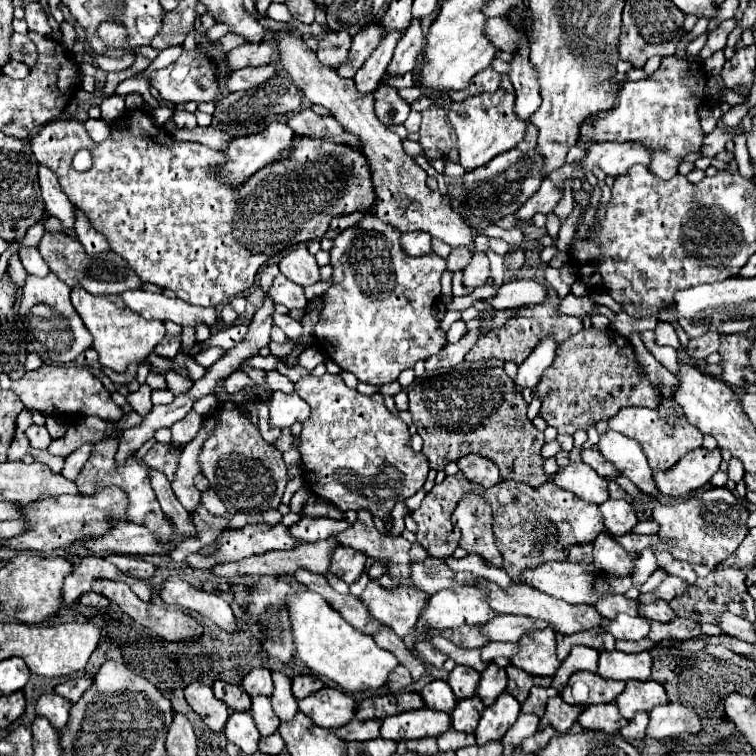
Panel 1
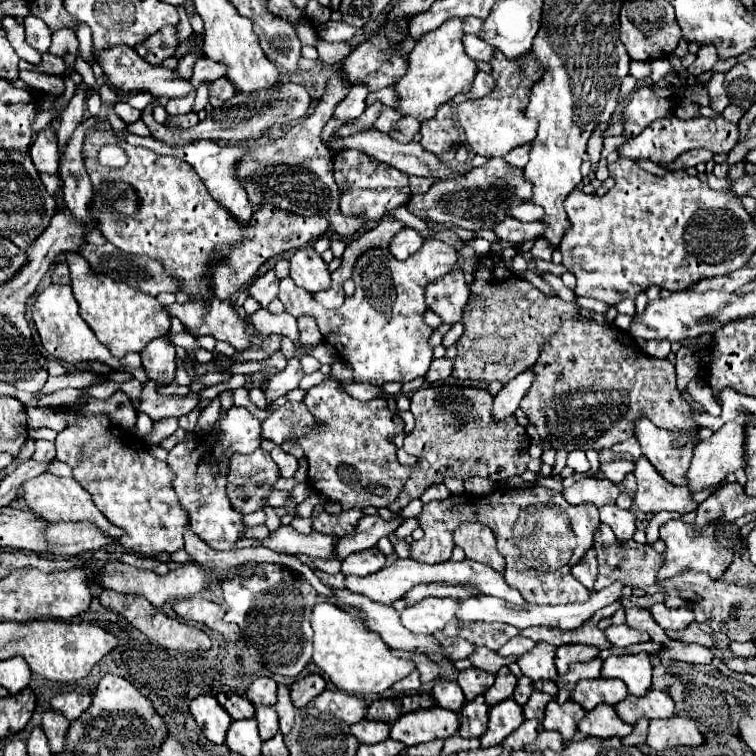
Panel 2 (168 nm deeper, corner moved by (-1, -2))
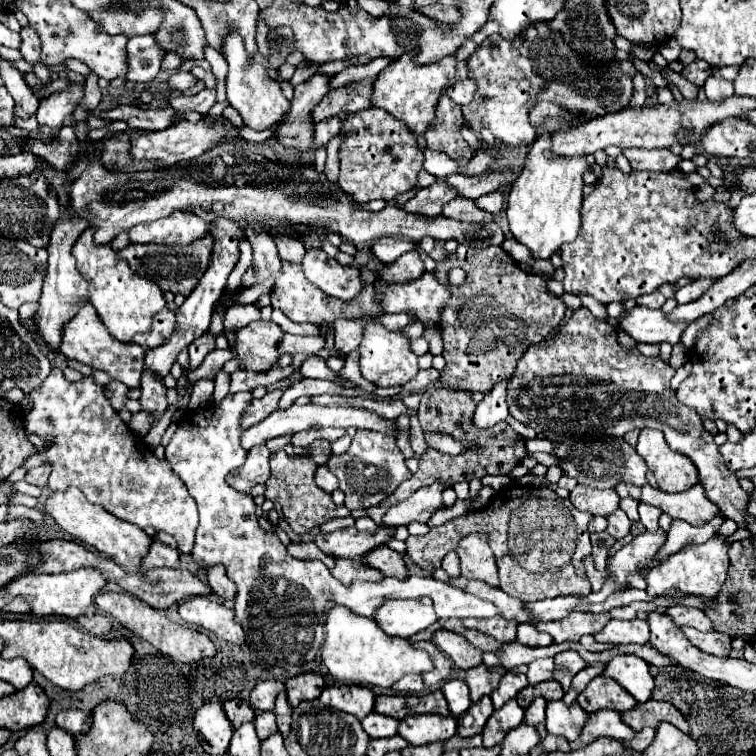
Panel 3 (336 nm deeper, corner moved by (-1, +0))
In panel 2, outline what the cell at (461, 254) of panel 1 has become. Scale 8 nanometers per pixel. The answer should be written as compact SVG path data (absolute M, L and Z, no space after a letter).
M457 259L457 269L453 269L447 277L441 277L439 281L433 281L427 287L427 305L431 311L435 311L443 323L457 323L461 321L463 309L469 299L469 287L465 285L463 275L475 273L479 259Z

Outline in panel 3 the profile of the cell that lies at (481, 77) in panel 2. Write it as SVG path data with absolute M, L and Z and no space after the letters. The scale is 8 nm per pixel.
M465 79L465 81L461 81L461 83L451 85L445 93L447 93L455 103L459 103L459 105L467 105L467 103L473 99L475 83L471 83L471 79Z

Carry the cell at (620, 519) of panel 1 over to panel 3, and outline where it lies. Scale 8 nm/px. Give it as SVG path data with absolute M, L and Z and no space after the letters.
M617 509L615 513L611 513L607 517L607 521L609 521L607 533L611 537L615 537L615 539L623 539L629 533L629 529L631 529L631 521L629 521L629 517L621 509Z

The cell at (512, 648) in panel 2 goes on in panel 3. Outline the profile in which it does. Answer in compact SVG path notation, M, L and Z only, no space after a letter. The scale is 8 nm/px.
M521 623L517 627L517 641L523 645L529 645L529 647L545 647L545 645L553 643L551 635L537 631L533 623Z

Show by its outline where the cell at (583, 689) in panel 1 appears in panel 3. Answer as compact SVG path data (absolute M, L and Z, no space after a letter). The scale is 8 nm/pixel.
M595 677L587 689L577 697L577 703L585 709L585 711L599 711L599 709L613 709L613 711L629 711L637 705L635 699L631 699L631 695L627 695L627 691L623 691L623 687L619 687L619 683L615 683L613 679L607 677Z

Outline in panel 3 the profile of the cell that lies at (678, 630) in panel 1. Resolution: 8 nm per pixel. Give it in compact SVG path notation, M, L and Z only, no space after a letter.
M683 627L683 633L687 635L687 639L691 639L691 643L695 647L699 647L701 651L705 653L711 653L711 655L731 655L731 637L725 635L725 633L717 633L717 631L711 631L711 633L701 633L693 627Z

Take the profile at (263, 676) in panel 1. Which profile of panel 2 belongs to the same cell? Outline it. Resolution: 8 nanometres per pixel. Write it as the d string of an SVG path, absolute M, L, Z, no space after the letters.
M259 677L249 685L245 695L253 705L275 705L277 683L271 677Z

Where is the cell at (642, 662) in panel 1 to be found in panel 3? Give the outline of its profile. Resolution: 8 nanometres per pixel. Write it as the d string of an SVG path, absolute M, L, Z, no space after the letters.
M619 655L607 663L603 675L625 687L639 703L651 699L653 677L649 673L649 665L643 663L643 659L635 655Z

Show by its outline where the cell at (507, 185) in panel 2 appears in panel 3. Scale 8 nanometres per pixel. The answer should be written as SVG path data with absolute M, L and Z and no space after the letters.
M437 179L431 187L419 189L415 193L415 197L411 197L403 209L407 213L419 213L419 215L427 215L427 217L437 217L441 215L441 207L445 203L449 203L451 199L455 199L457 193L447 187L447 183L443 179Z

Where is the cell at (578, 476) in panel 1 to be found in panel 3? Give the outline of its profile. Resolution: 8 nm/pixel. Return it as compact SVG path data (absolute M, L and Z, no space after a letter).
M577 485L571 491L569 499L579 511L587 511L587 513L601 515L601 517L609 517L619 507L619 495L615 489L601 491L601 489Z

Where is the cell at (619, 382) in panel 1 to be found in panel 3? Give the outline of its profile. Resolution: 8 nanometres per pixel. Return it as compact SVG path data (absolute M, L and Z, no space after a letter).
M581 307L571 315L569 323L561 329L561 333L553 341L543 341L531 347L529 351L525 351L525 355L517 363L515 375L507 383L507 387L511 387L507 389L507 405L511 417L535 429L537 437L549 439L553 443L575 439L579 435L581 437L595 433L601 435L601 431L605 435L617 435L617 437L623 437L631 429L645 429L645 427L663 431L671 449L681 451L697 465L699 483L703 485L705 495L719 505L725 517L731 517L733 521L739 521L741 527L745 527L743 511L747 507L747 493L739 487L735 473L727 471L719 447L715 445L713 437L703 429L697 411L689 409L687 405L675 399L675 391L669 387L673 373L675 369L671 369L671 365L659 357L645 357L637 349L633 353L625 353L617 343L617 331L607 321L593 317L589 309Z

